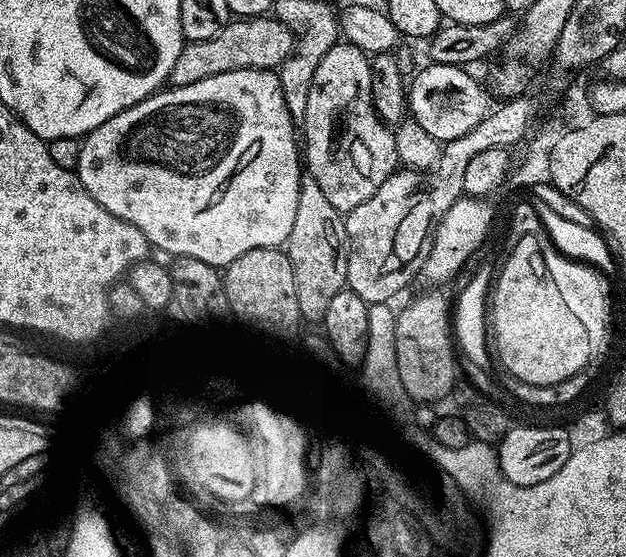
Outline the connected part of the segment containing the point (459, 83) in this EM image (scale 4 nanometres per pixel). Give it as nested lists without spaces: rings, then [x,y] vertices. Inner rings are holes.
[[[431,62],[425,66],[411,76],[407,88],[407,110],[431,137],[439,141],[462,137],[462,133],[470,133],[470,129],[474,129],[474,125],[481,123],[493,110],[494,102],[487,89],[471,75],[471,70]]]

